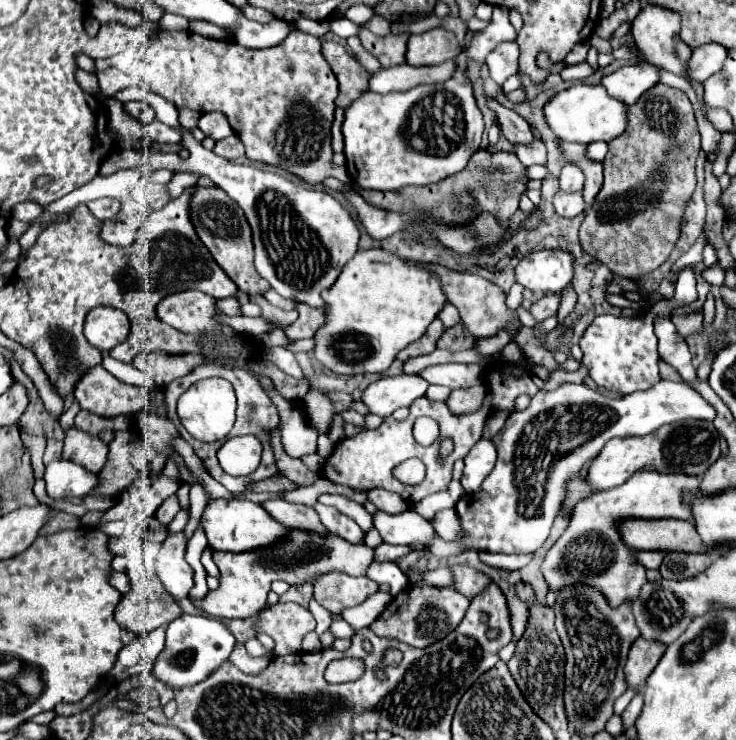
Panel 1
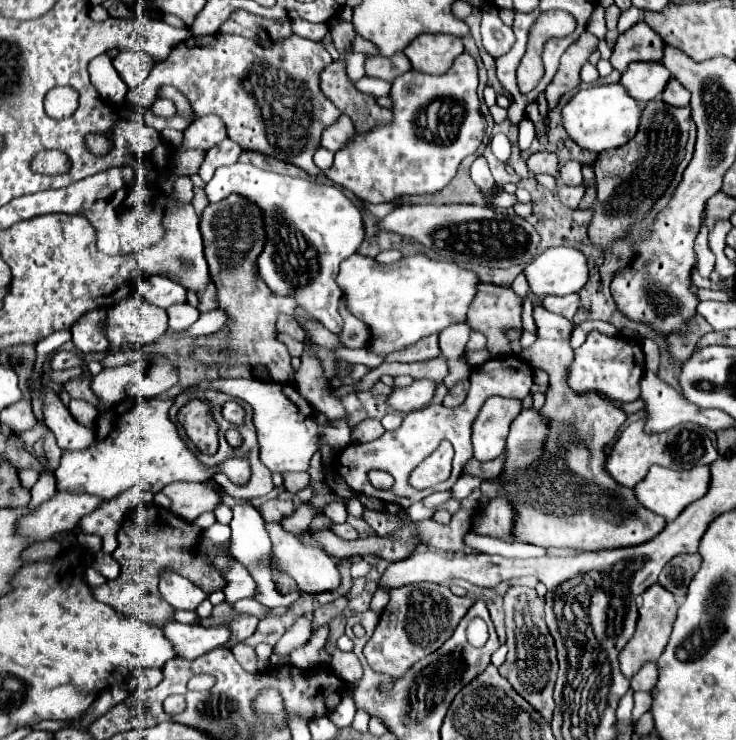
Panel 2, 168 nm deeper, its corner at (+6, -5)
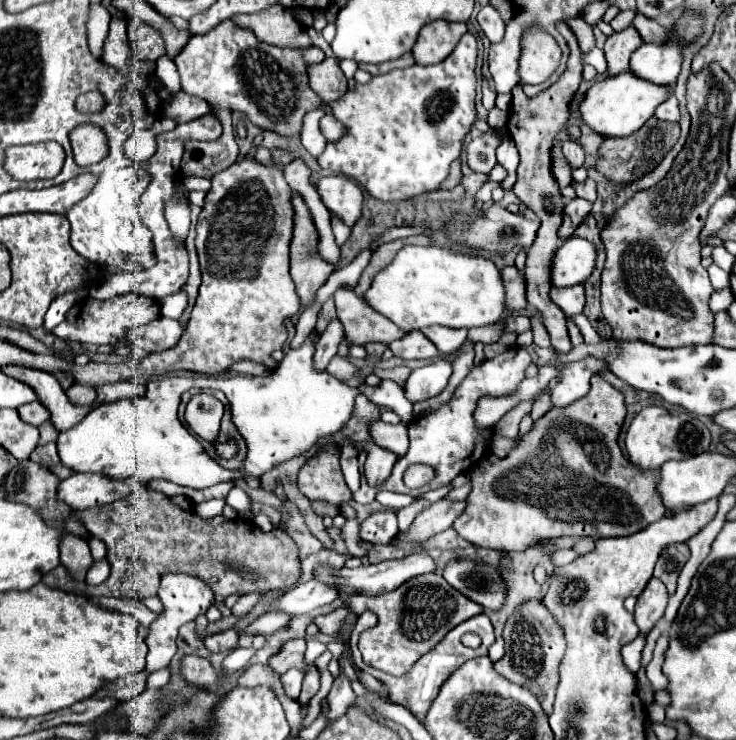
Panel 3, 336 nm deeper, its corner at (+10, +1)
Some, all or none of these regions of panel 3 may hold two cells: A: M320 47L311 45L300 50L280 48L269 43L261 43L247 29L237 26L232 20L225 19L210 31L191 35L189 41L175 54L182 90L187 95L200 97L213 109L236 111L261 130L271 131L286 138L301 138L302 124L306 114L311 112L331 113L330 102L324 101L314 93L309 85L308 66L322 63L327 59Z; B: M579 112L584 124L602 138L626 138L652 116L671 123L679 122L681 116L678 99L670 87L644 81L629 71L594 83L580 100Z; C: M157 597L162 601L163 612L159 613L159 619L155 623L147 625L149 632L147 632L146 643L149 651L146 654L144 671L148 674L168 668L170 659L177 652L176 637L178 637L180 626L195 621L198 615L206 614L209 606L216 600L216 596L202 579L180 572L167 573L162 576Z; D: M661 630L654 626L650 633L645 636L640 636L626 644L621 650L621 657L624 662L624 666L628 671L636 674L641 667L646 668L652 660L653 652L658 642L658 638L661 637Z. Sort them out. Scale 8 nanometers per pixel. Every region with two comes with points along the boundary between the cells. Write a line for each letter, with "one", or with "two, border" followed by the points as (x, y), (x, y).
A: one
B: two, border (671, 90), (654, 110), (655, 115)
C: one
D: two, border (645, 636), (640, 654), (641, 666)

